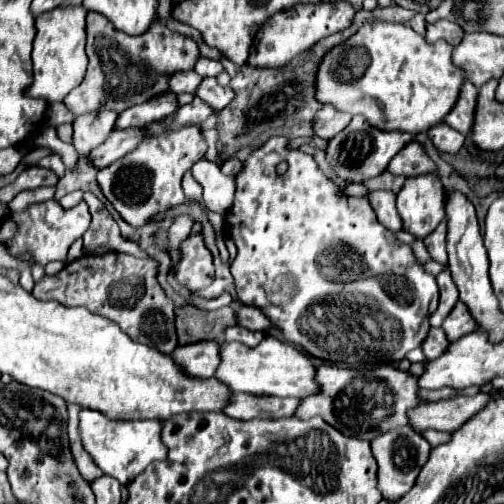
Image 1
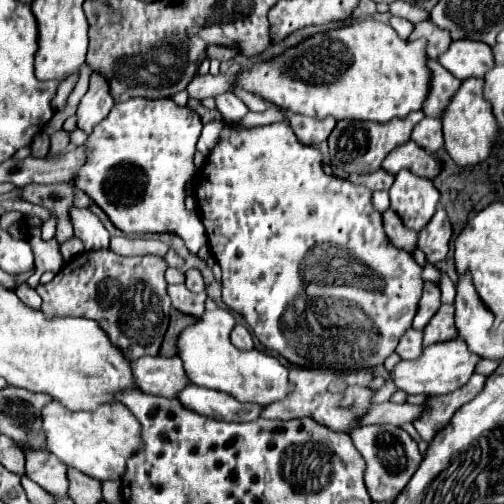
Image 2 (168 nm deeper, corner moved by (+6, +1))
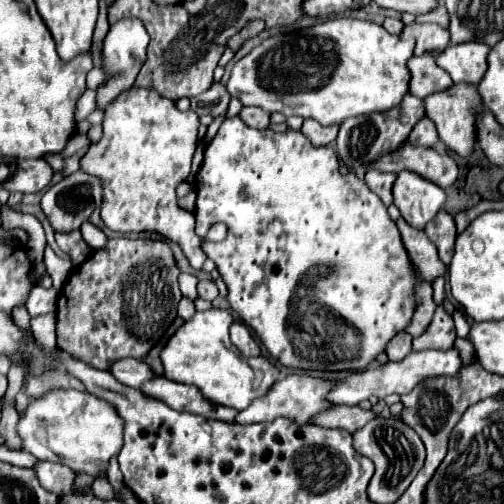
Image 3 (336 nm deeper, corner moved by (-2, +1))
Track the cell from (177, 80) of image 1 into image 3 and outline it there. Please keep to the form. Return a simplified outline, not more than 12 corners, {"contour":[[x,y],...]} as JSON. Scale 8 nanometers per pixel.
{"contour":[[356,18],[272,34],[244,106],[324,126],[408,92],[414,40]]}

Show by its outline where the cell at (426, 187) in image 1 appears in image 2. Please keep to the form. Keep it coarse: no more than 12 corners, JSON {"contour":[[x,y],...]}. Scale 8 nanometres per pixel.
{"contour":[[400,170],[390,208],[420,232],[436,212],[432,180]]}

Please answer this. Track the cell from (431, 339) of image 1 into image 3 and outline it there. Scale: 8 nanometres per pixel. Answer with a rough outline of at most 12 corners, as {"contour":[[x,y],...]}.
{"contour":[[398,332],[384,352],[390,360],[402,360],[412,350],[412,336]]}

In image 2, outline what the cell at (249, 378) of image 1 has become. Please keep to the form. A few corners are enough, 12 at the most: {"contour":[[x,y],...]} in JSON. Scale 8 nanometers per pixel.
{"contour":[[231,311],[188,326],[178,356],[190,382],[240,402],[292,392],[288,368],[230,341]]}

